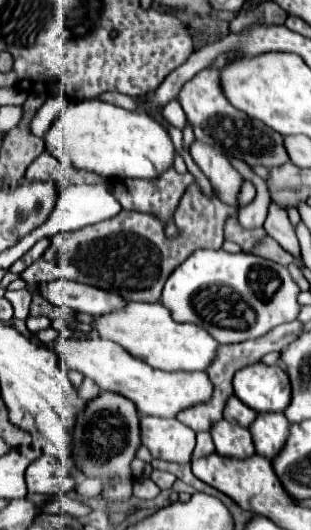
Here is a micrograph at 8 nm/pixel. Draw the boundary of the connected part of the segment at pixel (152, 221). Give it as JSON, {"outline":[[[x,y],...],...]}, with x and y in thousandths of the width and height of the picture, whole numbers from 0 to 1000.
{"outline":[[[614,345],[563,398],[563,421],[576,440],[543,451],[524,440],[511,413],[492,406],[441,398],[389,398],[363,413],[222,436],[183,440],[164,451],[164,470],[138,485],[68,515],[68,526],[100,534],[164,530],[164,526],[235,526],[318,545],[389,557],[402,568],[473,568],[498,572],[518,564],[518,549],[550,511],[582,500],[633,470],[711,470],[717,462],[717,425],[756,394],[704,379],[698,372],[659,372],[627,345]]]}

